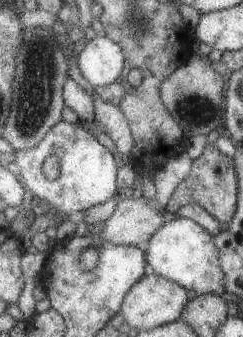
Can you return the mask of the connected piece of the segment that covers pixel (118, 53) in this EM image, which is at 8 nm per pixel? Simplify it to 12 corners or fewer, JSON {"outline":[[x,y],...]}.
{"outline":[[106,36],[87,40],[76,62],[94,88],[118,81],[123,49]]}

